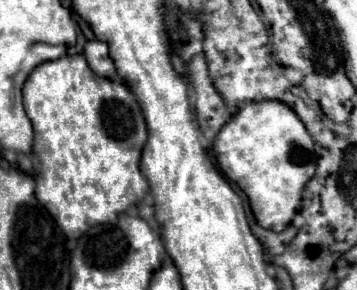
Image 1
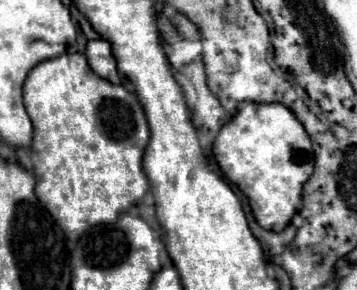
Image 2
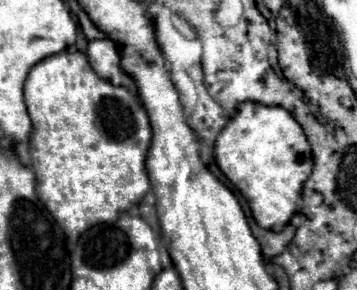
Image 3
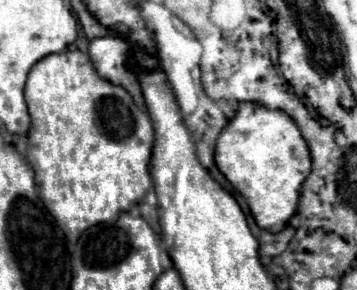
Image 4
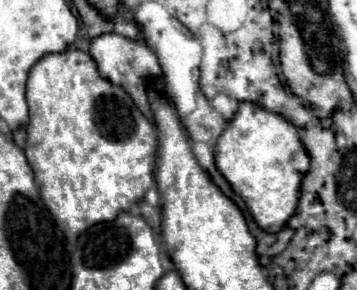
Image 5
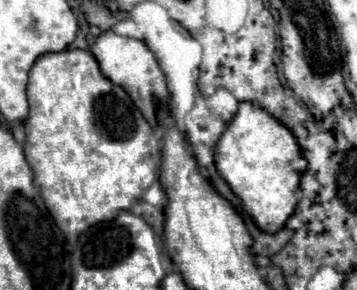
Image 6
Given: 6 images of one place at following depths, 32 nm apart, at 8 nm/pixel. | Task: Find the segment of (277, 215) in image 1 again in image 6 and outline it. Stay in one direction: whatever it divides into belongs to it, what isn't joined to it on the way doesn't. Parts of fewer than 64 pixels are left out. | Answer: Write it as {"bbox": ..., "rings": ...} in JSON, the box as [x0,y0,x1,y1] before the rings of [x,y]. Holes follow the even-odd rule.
{"bbox":[214,102,306,234],"rings":[[[240,102],[236,116],[228,122],[224,134],[220,136],[220,140],[216,144],[214,160],[216,160],[218,174],[228,182],[230,190],[240,198],[244,212],[252,216],[252,220],[256,222],[256,226],[262,232],[272,234],[272,232],[278,232],[280,228],[284,228],[286,220],[292,216],[292,212],[296,208],[294,190],[300,184],[300,172],[304,172],[304,168],[306,168],[306,160],[300,156],[300,148],[298,148],[292,132],[288,132],[288,128],[284,124],[280,124],[272,114],[268,114],[264,108],[256,106],[254,102]]]}

